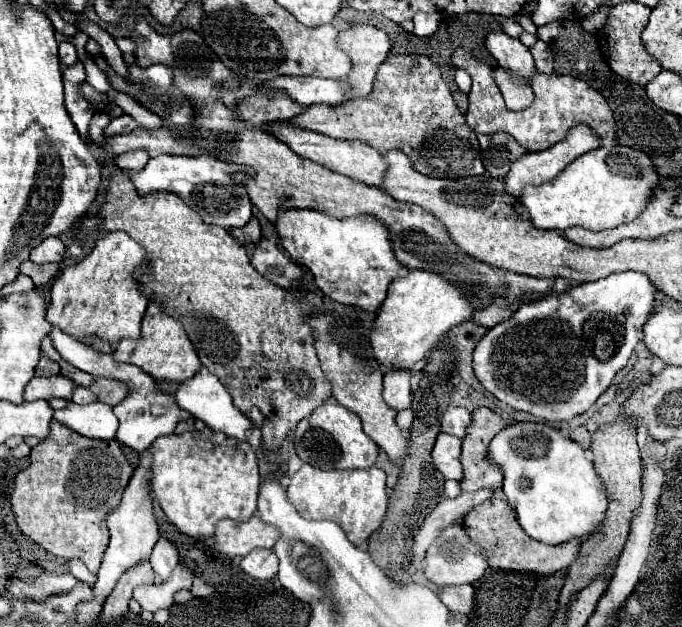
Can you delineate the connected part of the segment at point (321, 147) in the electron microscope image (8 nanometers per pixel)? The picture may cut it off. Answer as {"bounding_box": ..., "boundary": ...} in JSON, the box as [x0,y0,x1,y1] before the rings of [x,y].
{"bounding_box":[273,122,387,188],"boundary":[[[283,122],[273,124],[273,130],[275,130],[275,138],[281,140],[283,144],[287,144],[297,156],[313,160],[313,162],[317,162],[317,164],[321,164],[321,166],[325,166],[333,172],[339,172],[343,176],[349,176],[355,182],[381,188],[383,178],[385,178],[385,170],[387,170],[387,160],[379,150],[371,148],[369,144],[365,144],[361,140],[329,138],[329,136],[323,136],[323,134],[317,134],[317,132],[307,132],[307,130],[301,130],[297,126],[289,126],[289,124],[283,124]]]}

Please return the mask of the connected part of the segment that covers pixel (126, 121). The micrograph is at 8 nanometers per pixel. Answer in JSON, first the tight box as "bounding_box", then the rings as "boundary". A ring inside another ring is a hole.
{"bounding_box":[105,114,141,136],"boundary":[[[123,114],[123,116],[119,116],[119,118],[113,118],[111,120],[111,124],[105,128],[105,136],[113,136],[113,134],[127,134],[127,132],[131,132],[131,130],[135,130],[135,128],[141,128],[131,116],[127,116],[127,114]]]}

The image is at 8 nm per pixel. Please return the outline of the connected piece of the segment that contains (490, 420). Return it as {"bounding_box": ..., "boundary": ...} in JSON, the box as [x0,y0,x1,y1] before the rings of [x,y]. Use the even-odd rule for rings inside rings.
{"bounding_box":[461,408,507,492],"boundary":[[[477,408],[473,412],[471,428],[467,428],[467,436],[463,438],[463,452],[461,452],[461,464],[463,464],[463,480],[461,490],[463,492],[475,492],[479,488],[501,488],[503,472],[501,468],[489,464],[487,458],[487,446],[493,440],[493,436],[507,426],[507,420],[491,412],[489,408]]]}

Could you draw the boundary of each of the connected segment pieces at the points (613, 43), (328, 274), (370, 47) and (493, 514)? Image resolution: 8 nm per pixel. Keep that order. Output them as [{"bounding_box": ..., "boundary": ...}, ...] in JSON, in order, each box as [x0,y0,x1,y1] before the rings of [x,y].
[{"bounding_box":[597,2,661,86],"boundary":[[[621,2],[609,10],[607,24],[605,24],[607,28],[603,26],[597,36],[601,52],[603,52],[609,68],[615,74],[619,74],[623,80],[627,80],[631,84],[639,84],[639,86],[647,86],[647,82],[651,82],[657,76],[657,72],[661,70],[659,62],[643,48],[643,42],[641,42],[641,32],[647,26],[649,14],[651,14],[651,8],[647,8],[639,2]]]},{"bounding_box":[277,210,409,312],"boundary":[[[283,210],[279,212],[277,232],[289,256],[311,270],[317,288],[325,296],[359,306],[365,312],[377,312],[387,296],[387,286],[409,272],[397,262],[385,224],[371,216],[337,220],[315,210]]]},{"bounding_box":[337,26,391,100],"boundary":[[[351,26],[339,34],[337,44],[353,62],[351,72],[343,78],[351,84],[351,96],[347,96],[347,100],[367,96],[371,92],[377,68],[391,50],[387,34],[375,26]]]},{"bounding_box":[463,498,583,574],"boundary":[[[489,498],[483,504],[475,506],[463,520],[465,530],[469,532],[469,536],[483,548],[489,564],[493,568],[501,568],[501,570],[519,570],[519,572],[539,572],[539,574],[555,574],[561,568],[569,568],[571,562],[577,558],[577,552],[581,548],[583,540],[569,540],[567,544],[559,544],[559,546],[547,546],[547,544],[539,544],[539,540],[531,540],[531,536],[527,536],[523,532],[523,528],[519,526],[519,522],[515,520],[515,512],[513,508],[501,500],[501,498]]]}]

